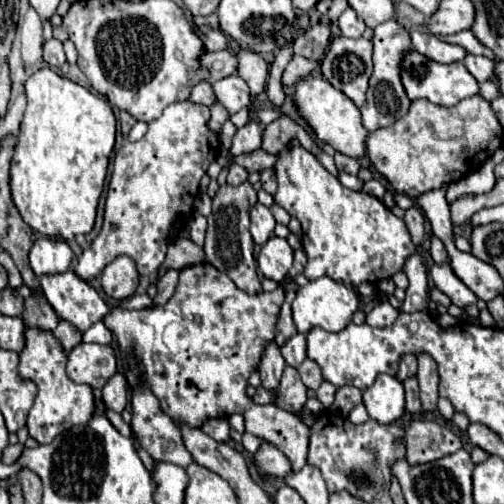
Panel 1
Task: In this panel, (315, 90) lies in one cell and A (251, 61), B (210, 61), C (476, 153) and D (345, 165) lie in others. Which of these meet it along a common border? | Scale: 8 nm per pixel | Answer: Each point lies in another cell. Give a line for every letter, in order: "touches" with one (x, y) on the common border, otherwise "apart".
A: apart
B: apart
C: touches (365, 142)
D: touches (347, 155)

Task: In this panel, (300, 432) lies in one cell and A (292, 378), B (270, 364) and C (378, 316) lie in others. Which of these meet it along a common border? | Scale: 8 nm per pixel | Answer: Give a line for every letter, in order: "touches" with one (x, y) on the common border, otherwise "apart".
A: touches (284, 409)
B: touches (263, 354)
C: apart

